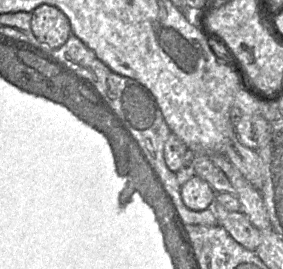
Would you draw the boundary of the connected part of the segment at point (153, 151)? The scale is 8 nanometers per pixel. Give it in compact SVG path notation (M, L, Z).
M71 35L61 47L54 49L47 44L41 45L46 54L73 70L79 76L91 82L120 117L132 135L138 141L151 165L159 174L166 190L171 195L176 208L185 225L218 225L217 218L211 209L194 211L184 203L181 195L181 185L177 175L171 171L165 161L165 144L172 134L166 123L162 111L150 90L131 78L121 76L107 67L96 54L88 48L78 37Z

